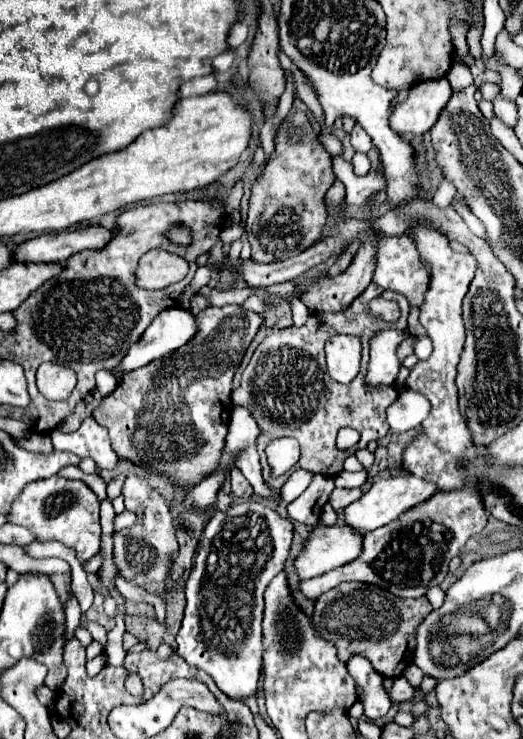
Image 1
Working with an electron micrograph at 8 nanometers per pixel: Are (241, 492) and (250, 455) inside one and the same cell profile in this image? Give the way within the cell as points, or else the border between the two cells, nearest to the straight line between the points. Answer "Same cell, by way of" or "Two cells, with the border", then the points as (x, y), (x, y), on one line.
Two cells, with the border (235, 467), (239, 468), (242, 471), (242, 474), (246, 477), (246, 480), (248, 480), (248, 482), (252, 485), (253, 494)

